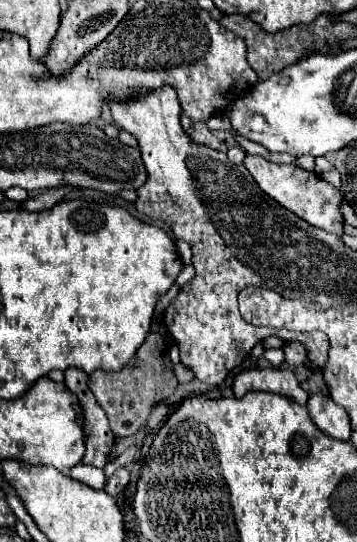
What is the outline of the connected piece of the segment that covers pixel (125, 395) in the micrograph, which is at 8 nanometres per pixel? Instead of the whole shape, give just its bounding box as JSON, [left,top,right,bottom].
[89,333,177,437]

